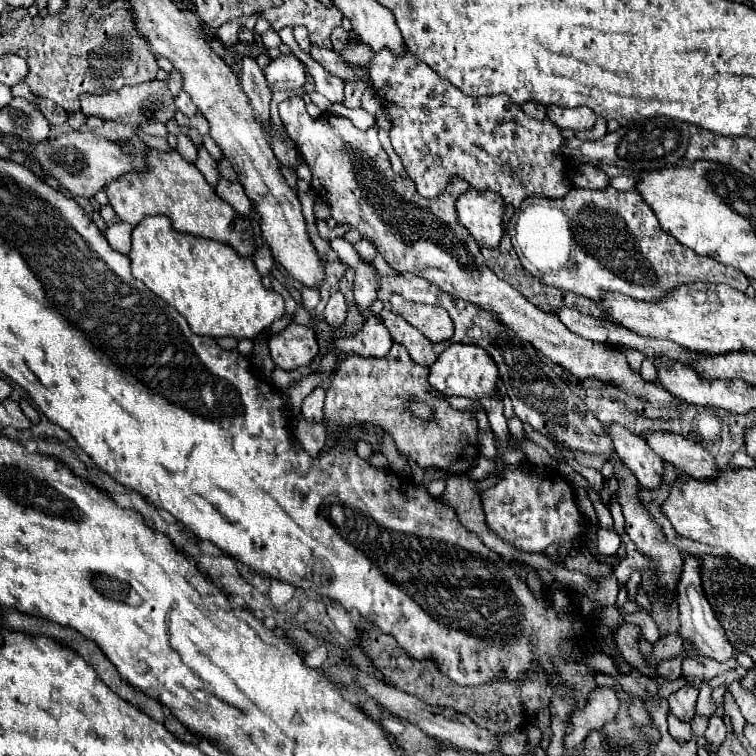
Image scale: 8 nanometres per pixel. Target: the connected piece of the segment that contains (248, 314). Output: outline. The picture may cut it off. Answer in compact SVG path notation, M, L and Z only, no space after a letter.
M164 215L146 217L132 231L132 275L142 281L150 291L162 297L168 305L178 309L178 313L188 321L196 335L206 337L234 337L234 339L254 339L262 329L270 327L284 315L284 299L276 291L270 291L262 283L252 259L238 255L228 243L208 241L194 235L182 235L170 227L170 219Z

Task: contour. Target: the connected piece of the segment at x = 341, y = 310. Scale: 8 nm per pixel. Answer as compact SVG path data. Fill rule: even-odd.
M338 291L338 293L332 293L328 305L326 305L326 311L324 311L324 321L330 325L330 327L340 327L346 319L346 301L344 301L344 295Z

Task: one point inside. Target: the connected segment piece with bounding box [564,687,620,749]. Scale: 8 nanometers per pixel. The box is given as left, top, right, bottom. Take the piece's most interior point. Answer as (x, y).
(601, 708)

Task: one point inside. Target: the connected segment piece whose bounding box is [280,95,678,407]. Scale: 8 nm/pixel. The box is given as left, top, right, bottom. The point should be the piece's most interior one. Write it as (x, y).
(350, 171)

